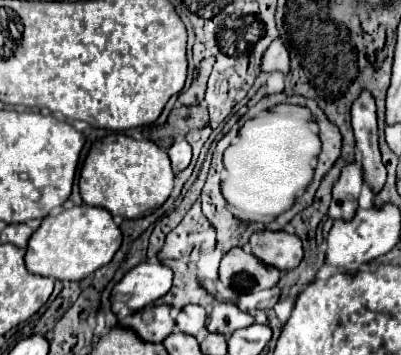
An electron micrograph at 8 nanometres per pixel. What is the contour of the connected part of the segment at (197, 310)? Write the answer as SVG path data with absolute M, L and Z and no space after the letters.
M184 306L180 312L178 312L178 316L174 318L174 322L176 322L176 326L182 330L182 332L186 332L186 334L190 334L190 336L196 336L204 326L206 326L206 310L202 308L202 306Z

